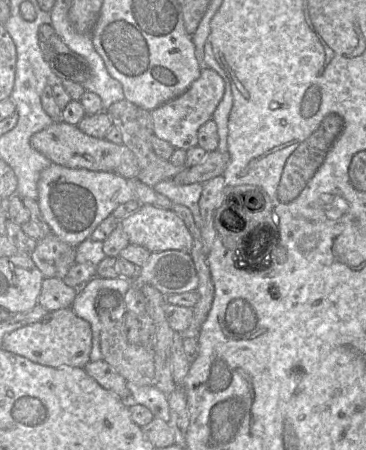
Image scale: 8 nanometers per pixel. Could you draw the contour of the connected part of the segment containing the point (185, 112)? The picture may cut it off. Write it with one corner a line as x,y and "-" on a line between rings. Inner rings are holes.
202,66
200,76
180,96
151,111
154,135
174,148
188,150
198,145
198,130
208,120
223,98
225,83
214,70

